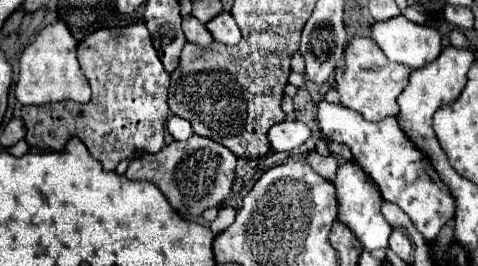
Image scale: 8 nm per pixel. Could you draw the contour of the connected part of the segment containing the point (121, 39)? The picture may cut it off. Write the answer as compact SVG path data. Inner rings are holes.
M133 23L125 27L93 31L89 37L85 37L85 41L79 43L77 59L79 59L81 71L85 73L93 89L91 103L81 105L73 101L61 101L61 103L49 103L49 105L39 105L39 107L37 105L23 107L21 113L23 113L25 127L27 127L25 141L37 149L61 151L71 137L79 137L87 145L89 153L97 161L101 161L105 171L115 171L119 161L127 159L135 149L143 149L145 153L157 153L163 147L163 129L169 117L169 107L167 107L169 73L163 69L157 57L147 25Z

